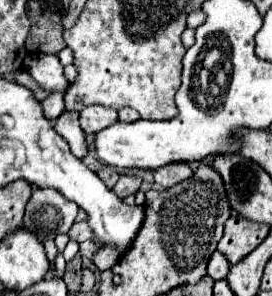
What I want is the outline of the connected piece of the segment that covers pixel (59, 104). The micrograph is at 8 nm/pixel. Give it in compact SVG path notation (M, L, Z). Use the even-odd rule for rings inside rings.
M59 91L59 93L51 93L41 105L43 105L43 111L45 111L45 115L47 115L47 119L57 119L63 111L65 111L65 105L63 105L63 91Z

